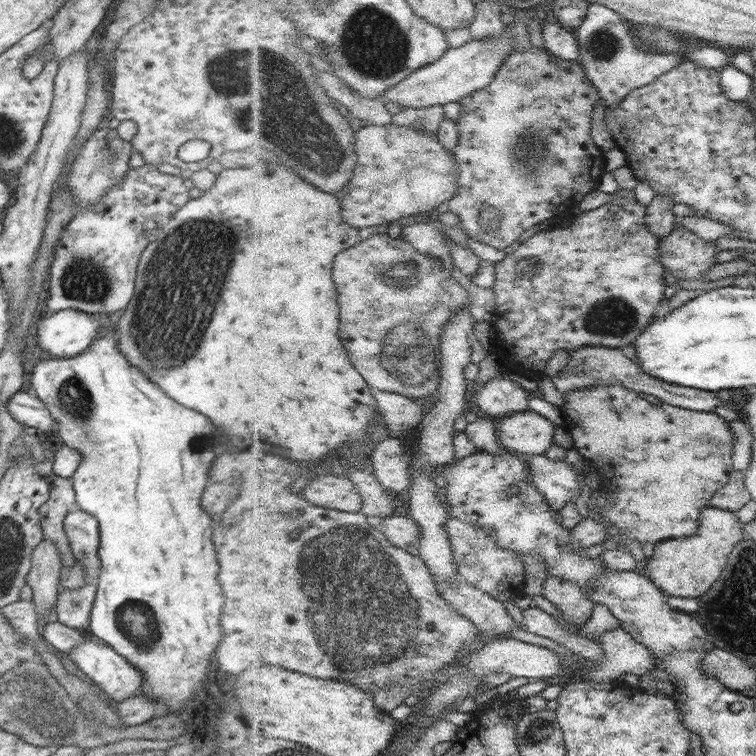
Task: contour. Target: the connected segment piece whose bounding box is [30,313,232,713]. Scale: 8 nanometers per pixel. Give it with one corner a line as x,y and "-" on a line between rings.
94,313
94,321
98,321
97,335
91,345
72,358
52,358
39,361
30,375
31,392
39,398
50,411
55,424
57,424
58,443
77,450
82,455
82,460
74,474
70,477
75,492
75,499
83,512
91,514
98,522
100,528
100,548
98,548
99,562
102,571
95,579
97,583
97,594
91,608
89,626
87,632
96,637
101,642
108,644
117,654
120,654
128,664
138,668
144,675
144,682
138,694
148,695
160,704
161,710
172,713
188,706
192,700
196,702
195,696
202,690
204,680
208,676
208,668
214,656
214,650
220,642
220,612
224,604
224,596
220,594
218,586
218,562
216,562
216,552
212,546
212,528
215,526
216,518
208,512
202,510
201,498
205,488
211,483
209,470
216,456
222,456
226,452
232,452
228,446
228,440
222,434
216,434
214,424
202,416
200,412
194,412
172,398
168,398
156,386
150,382
146,373
137,366
134,366
129,358
126,358
118,346
118,332
112,329
112,322
108,315

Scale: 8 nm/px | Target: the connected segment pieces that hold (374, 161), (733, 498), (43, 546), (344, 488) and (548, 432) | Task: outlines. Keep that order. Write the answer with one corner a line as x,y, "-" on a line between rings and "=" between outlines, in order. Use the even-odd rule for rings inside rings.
396,123
387,125
367,125
357,131
357,151
359,163
354,179
344,188
342,196
345,219
359,229
374,228
396,220
412,222
425,214
435,214
436,208
448,203
461,191
458,159
441,140
439,135
424,129
402,126
=
738,470
730,474
728,482
709,500
708,506
728,511
738,511
751,500
751,494
744,484
744,472
=
43,539
32,552
31,570
26,584
30,586
41,623
53,617
62,572
62,554
50,541
=
318,476
307,485
303,492
314,504
325,508
336,508
345,512
361,512
365,507
358,485
350,476
=
526,409
510,414
501,421
500,442
517,453
526,456
546,455
556,440
557,425
538,414

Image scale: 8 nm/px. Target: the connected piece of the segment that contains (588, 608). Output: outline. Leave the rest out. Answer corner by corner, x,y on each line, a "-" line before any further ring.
548,574
544,584
543,594
563,614
569,616
576,628
581,627
590,620
596,608
595,600
589,596
580,585
566,579
561,580
556,575

